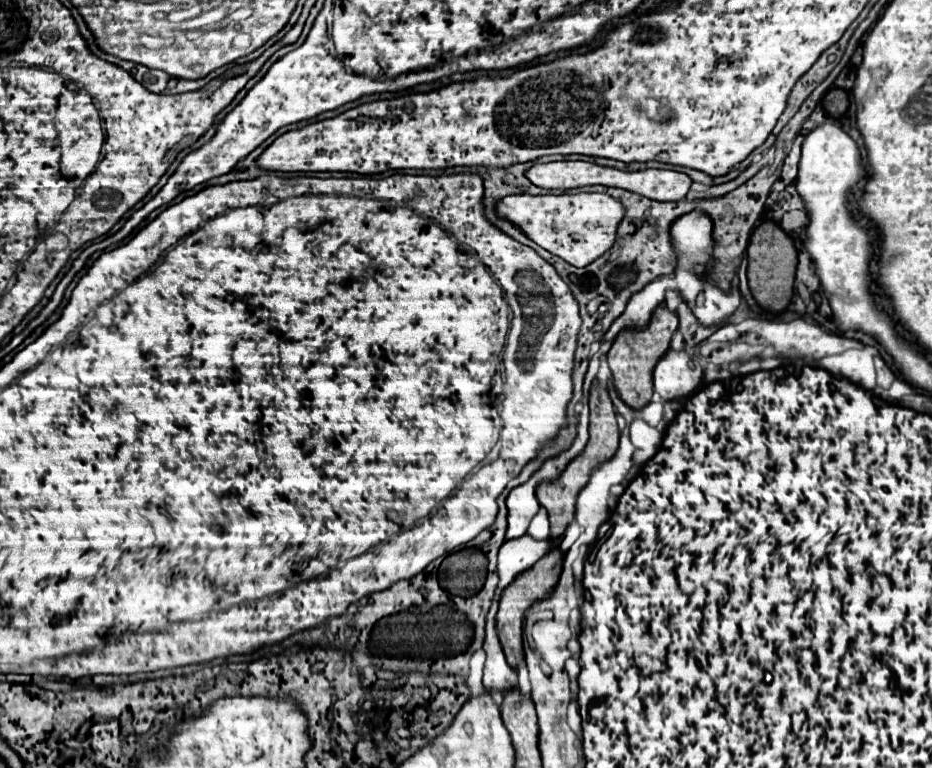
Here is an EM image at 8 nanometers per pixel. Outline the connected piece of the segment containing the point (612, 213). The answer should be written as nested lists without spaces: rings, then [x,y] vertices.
[[[597,192],[543,196],[511,194],[497,202],[495,212],[499,218],[515,224],[537,246],[579,268],[589,266],[615,244],[619,222],[625,218],[623,204],[617,198]]]

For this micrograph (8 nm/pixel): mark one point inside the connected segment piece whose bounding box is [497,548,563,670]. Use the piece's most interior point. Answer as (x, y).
(535, 584)

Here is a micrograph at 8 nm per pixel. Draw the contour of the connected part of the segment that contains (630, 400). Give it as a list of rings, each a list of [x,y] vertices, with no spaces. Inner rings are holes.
[[[659,306],[651,316],[651,322],[643,330],[625,330],[617,336],[611,350],[607,352],[607,362],[613,374],[613,386],[619,398],[633,410],[641,410],[645,404],[651,402],[653,396],[653,368],[669,350],[673,332],[677,330],[677,314],[667,312],[665,306]]]

